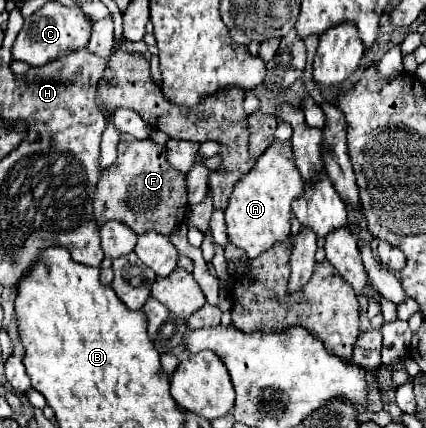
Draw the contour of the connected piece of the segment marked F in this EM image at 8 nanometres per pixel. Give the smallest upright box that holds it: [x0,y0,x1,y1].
[94,133,188,235]

